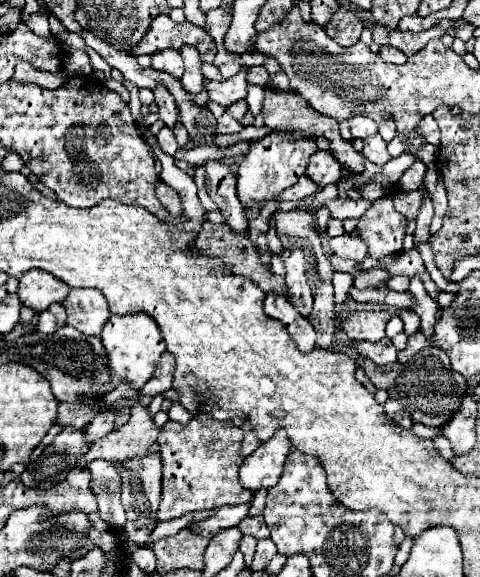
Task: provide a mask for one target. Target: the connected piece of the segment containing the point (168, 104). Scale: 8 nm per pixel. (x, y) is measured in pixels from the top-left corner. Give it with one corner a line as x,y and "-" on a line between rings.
156,86
154,90
154,102
158,104
158,114
160,114
160,118
164,120
164,124
168,126
168,128
172,128
174,124
176,124
176,102
174,102
174,96
168,92
168,88
166,86

